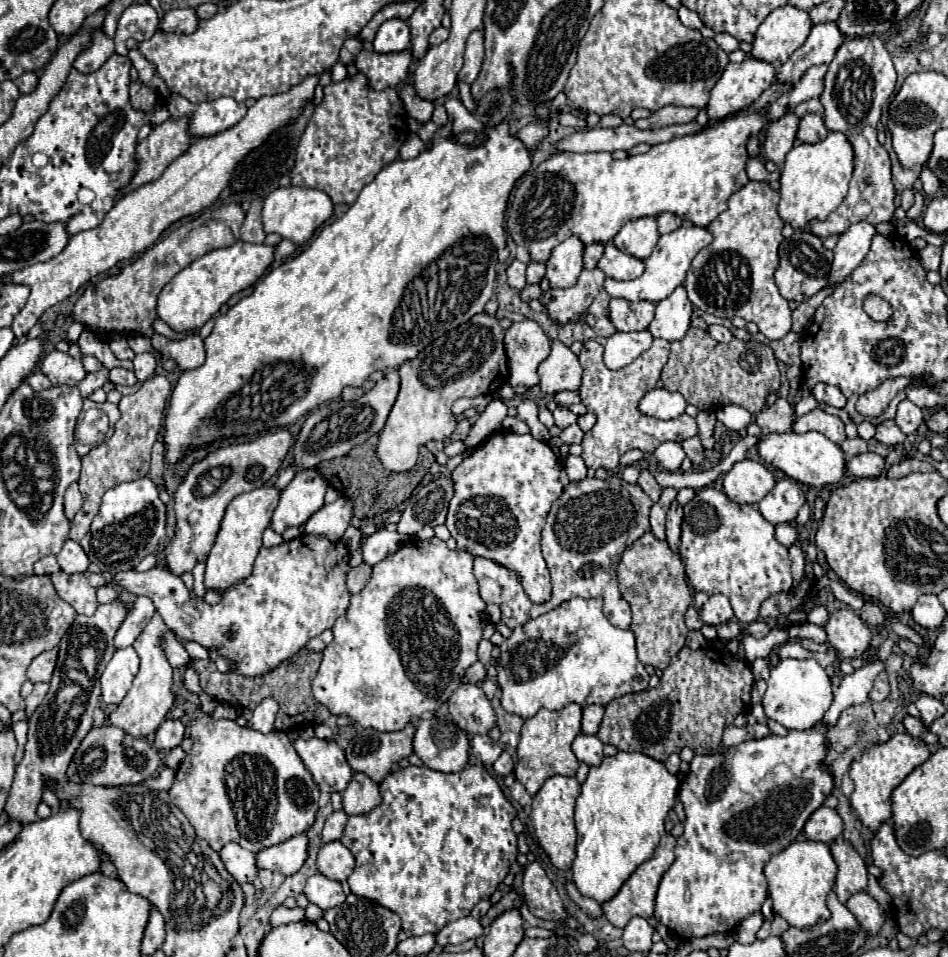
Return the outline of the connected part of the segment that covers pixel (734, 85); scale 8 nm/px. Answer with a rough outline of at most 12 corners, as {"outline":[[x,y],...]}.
{"outline":[[760,59],[728,63],[710,91],[716,123],[750,107],[776,73]]}

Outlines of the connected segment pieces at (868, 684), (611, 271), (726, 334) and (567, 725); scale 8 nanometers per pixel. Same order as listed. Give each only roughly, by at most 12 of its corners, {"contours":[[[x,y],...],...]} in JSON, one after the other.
{"contours":[[[884,661],[842,675],[824,723],[836,725],[844,709],[864,703]],[[606,243],[598,267],[618,281],[644,273],[644,261]],[[710,325],[708,333],[720,343],[734,339],[732,331],[724,325]],[[582,707],[524,721],[514,775],[532,797],[574,777]]]}

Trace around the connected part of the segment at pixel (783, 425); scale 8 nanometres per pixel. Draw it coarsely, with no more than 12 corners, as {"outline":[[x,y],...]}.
{"outline":[[778,397],[756,415],[762,435],[788,433],[794,407]]}

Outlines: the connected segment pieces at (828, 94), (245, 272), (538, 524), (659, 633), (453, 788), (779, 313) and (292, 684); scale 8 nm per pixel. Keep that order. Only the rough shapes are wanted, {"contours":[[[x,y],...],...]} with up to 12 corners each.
{"contours":[[[878,35],[846,39],[824,77],[824,123],[854,149],[842,205],[808,229],[892,221],[890,157],[876,139],[896,87]],[[236,241],[182,269],[160,293],[174,331],[200,329],[252,287],[274,245]],[[498,431],[452,471],[458,549],[546,603],[560,459]],[[644,533],[616,579],[638,659],[664,669],[692,605],[682,559]],[[408,765],[352,815],[354,895],[436,933],[518,857],[484,765]],[[750,181],[684,281],[696,307],[792,329],[774,281],[778,191]],[[302,649],[276,673],[220,673],[196,659],[200,687],[218,703],[254,709],[274,695],[278,731],[330,717],[310,691],[322,653]]]}

